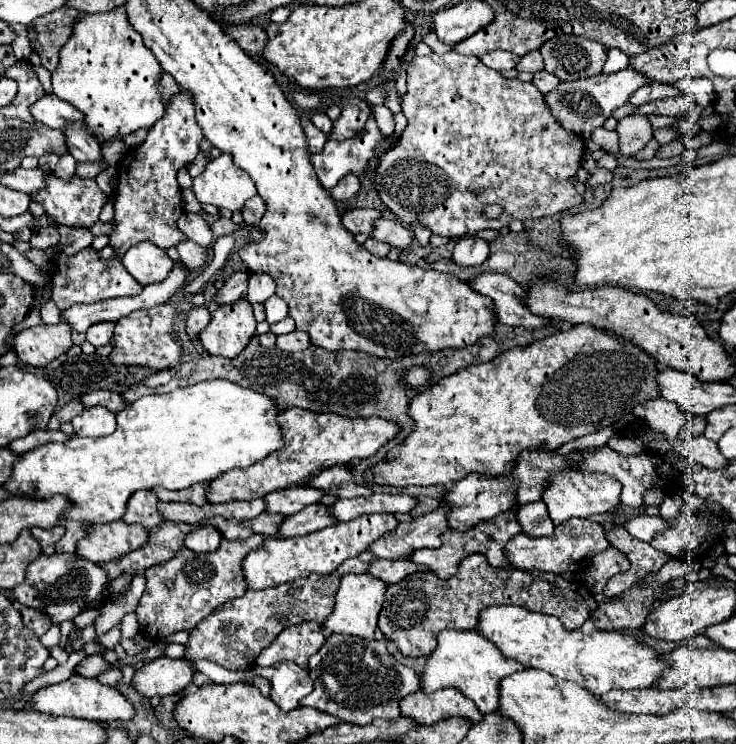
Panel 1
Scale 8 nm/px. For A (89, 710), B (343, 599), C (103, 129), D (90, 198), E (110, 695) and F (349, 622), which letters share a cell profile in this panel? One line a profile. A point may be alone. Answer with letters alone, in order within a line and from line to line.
A E
B F
C
D

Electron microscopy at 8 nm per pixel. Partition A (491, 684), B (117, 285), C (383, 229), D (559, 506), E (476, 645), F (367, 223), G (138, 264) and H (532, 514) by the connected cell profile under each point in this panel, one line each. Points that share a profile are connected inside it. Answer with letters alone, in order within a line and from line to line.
A E
B
C
D
F
G
H

